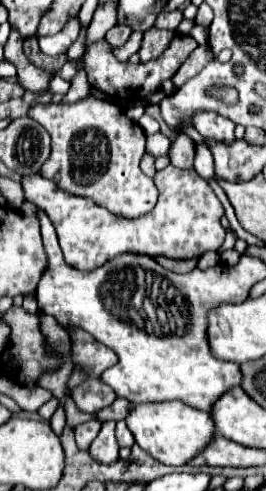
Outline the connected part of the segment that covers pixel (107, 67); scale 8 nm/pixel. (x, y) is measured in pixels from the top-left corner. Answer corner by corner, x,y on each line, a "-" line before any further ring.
175,36
173,42
169,44
169,48
157,58
157,60
149,60
149,62
141,62
141,64
131,64
131,62
117,62
117,58
111,52
111,46
105,40
99,40
95,44
91,44
83,56
83,62
67,62
57,76
61,76
63,80
71,82
75,78
75,74
79,72
79,68
85,70
89,84
97,90
101,90
107,96
113,96
115,100
127,100
127,102
137,102
139,98
147,98
151,92
159,90
161,84
169,78
173,78
173,74
179,70
179,66
185,62
185,58
197,48
197,42
193,36

